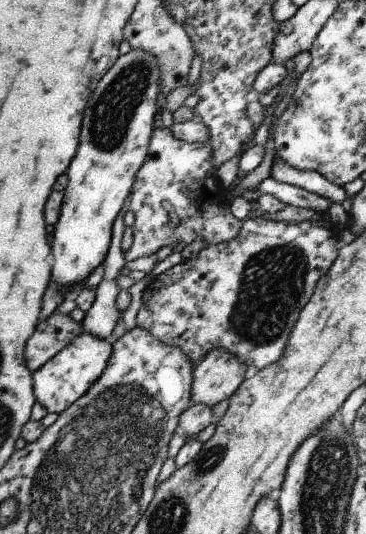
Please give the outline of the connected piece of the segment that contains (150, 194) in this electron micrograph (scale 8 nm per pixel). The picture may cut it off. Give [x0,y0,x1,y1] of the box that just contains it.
[124,128,243,261]

